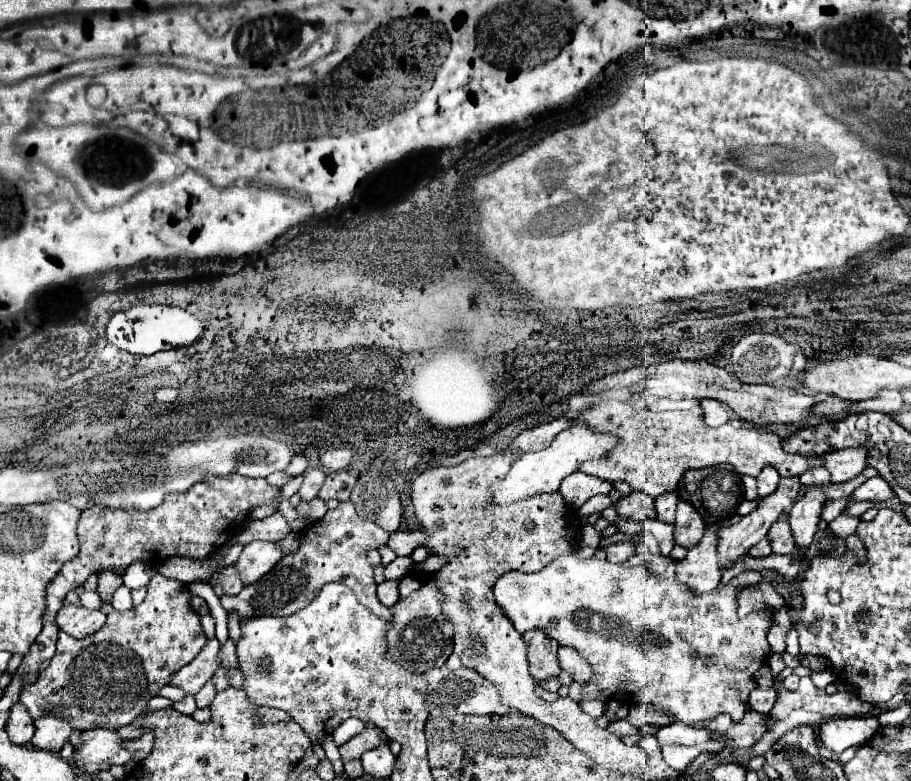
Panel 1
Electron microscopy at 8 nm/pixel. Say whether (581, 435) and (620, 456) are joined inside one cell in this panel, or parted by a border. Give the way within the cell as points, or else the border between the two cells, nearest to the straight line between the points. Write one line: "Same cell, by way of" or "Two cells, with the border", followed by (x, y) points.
Two cells, with the border (579, 471), (583, 463), (602, 458), (602, 456), (611, 452), (611, 449), (614, 449), (619, 442), (619, 438), (615, 434), (595, 431), (580, 422)

